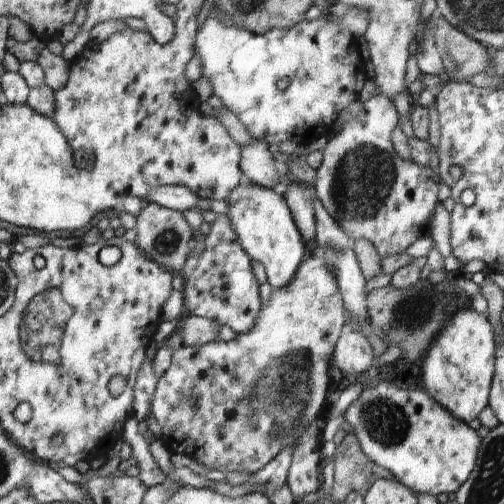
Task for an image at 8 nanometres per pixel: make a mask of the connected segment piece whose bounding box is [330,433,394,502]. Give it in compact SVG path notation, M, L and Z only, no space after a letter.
M354 433L344 436L330 459L334 461L334 483L330 488L330 496L334 501L344 502L352 491L364 496L378 477L394 478L389 470L366 456Z

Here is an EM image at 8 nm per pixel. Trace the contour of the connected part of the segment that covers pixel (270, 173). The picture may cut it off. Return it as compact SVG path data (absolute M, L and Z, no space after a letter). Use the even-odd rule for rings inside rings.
M252 138L241 148L240 170L252 183L280 190L277 182L279 164L268 147L267 141Z

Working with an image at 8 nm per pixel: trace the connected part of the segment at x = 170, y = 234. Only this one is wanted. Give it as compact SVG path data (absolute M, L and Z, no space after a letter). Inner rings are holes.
M146 203L143 205L140 214L136 217L136 240L141 252L154 261L156 264L164 267L174 275L180 274L191 250L188 248L188 241L192 238L192 229L184 219L181 212L158 206L156 203Z

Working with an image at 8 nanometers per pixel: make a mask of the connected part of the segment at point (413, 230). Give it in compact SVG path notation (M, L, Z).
M380 94L363 102L358 116L355 116L345 129L335 132L328 138L311 190L326 212L349 236L350 241L369 240L380 258L406 252L418 237L425 235L423 228L439 202L439 174L429 166L421 167L418 163L400 158L394 150L391 132L398 125L398 120L394 101L386 95Z

